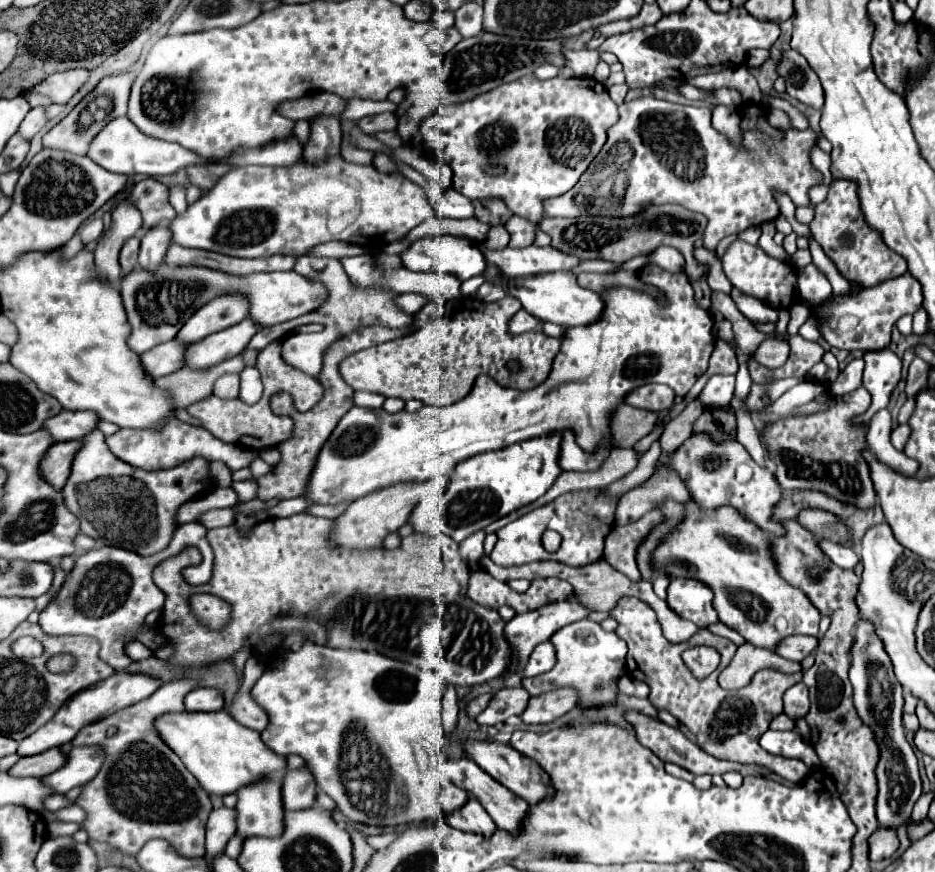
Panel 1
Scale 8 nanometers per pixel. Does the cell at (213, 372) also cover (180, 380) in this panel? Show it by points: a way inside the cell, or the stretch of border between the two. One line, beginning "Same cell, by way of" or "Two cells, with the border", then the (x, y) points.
Same cell, by way of (196, 376)

